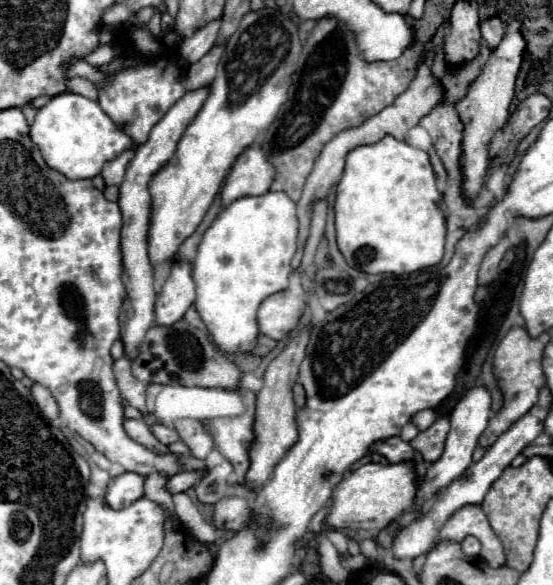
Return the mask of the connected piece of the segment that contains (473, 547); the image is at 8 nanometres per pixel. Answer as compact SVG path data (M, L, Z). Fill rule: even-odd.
M467 536L467 538L461 542L461 548L463 548L465 556L471 556L471 558L479 556L479 552L481 552L481 544L479 544L479 540L477 540L475 536Z

